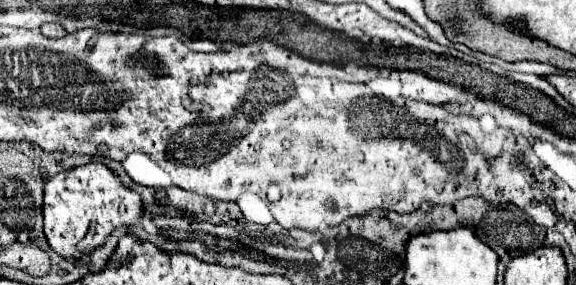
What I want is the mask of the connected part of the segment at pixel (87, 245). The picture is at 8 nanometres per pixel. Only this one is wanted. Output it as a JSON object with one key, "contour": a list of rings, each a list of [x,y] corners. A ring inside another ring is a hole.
{"contour":[[[97,161],[61,171],[45,185],[43,229],[51,249],[63,259],[81,259],[103,245],[113,229],[135,225],[145,213],[141,195],[125,187],[115,171]]]}

